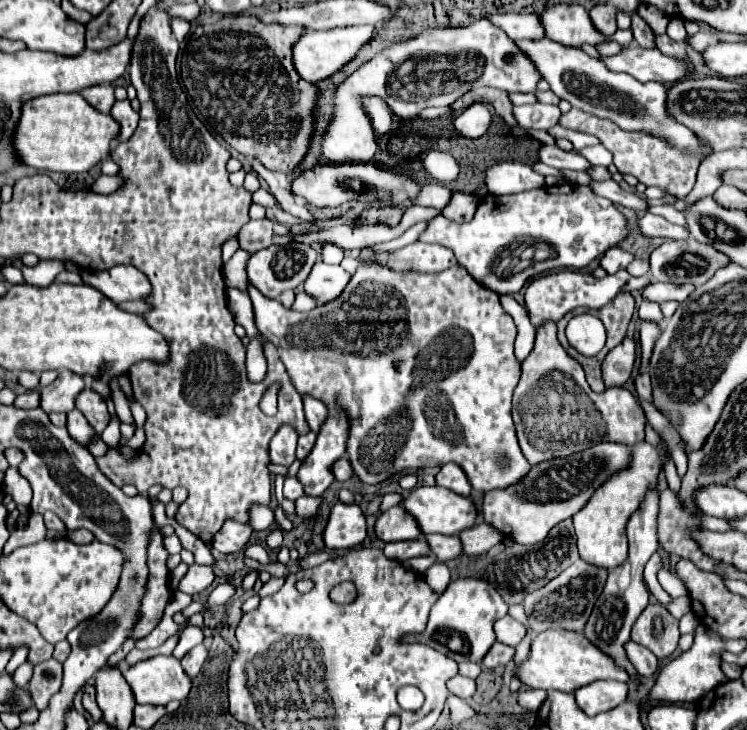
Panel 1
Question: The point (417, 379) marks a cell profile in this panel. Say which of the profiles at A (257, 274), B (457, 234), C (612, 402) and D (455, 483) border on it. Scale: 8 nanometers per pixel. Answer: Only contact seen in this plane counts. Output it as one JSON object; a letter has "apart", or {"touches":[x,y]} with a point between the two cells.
{"A":{"touches":[261,292]},"B":{"touches":[476,280]},"C":{"touches":[513,421]},"D":{"touches":[463,472]}}

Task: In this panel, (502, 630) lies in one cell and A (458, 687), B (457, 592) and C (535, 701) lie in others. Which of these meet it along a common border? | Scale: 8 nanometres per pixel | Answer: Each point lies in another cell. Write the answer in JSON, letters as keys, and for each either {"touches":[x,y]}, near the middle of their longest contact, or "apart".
{"A":"apart","B":{"touches":[493,626]},"C":"apart"}

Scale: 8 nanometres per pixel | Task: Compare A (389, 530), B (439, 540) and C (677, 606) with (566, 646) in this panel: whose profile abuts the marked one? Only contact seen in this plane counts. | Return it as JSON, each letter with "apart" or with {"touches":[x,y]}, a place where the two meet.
{"A":"apart","B":"apart","C":"apart"}

